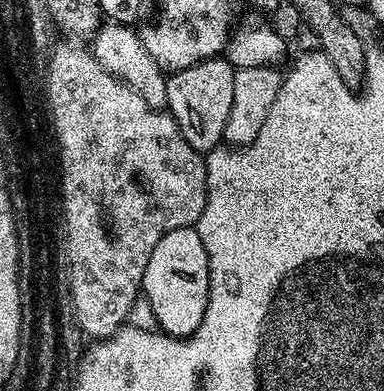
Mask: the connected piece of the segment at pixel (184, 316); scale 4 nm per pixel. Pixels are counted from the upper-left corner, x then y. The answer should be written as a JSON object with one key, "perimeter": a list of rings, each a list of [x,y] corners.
{"perimeter":[[[175,228],[155,244],[155,252],[147,260],[147,272],[143,272],[141,288],[144,301],[145,298],[149,301],[149,310],[164,333],[188,338],[197,331],[209,307],[209,257],[197,229]]]}

